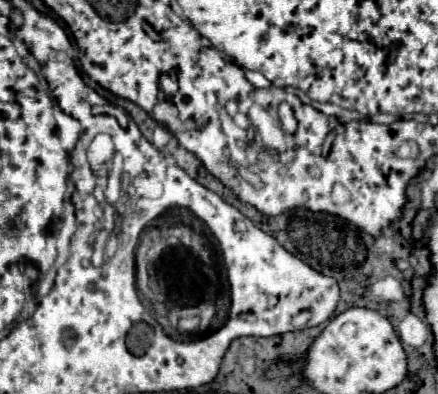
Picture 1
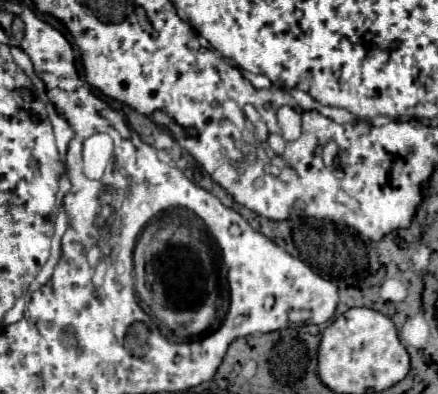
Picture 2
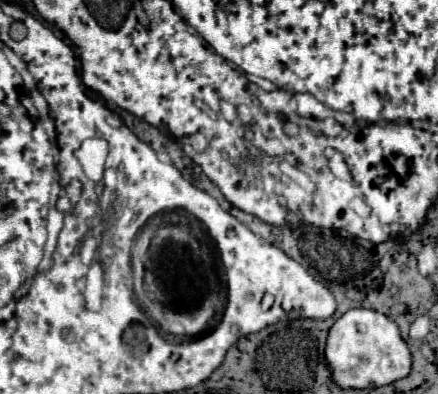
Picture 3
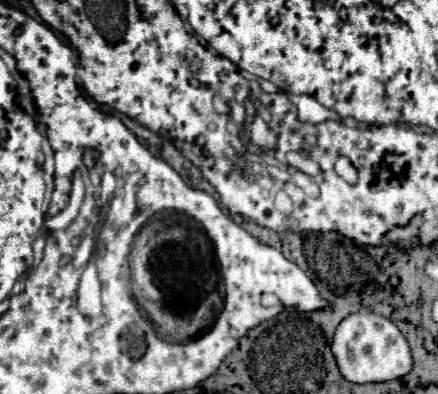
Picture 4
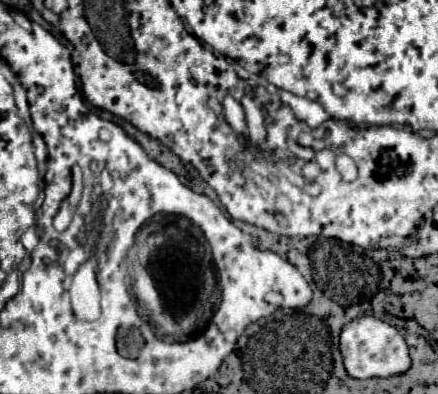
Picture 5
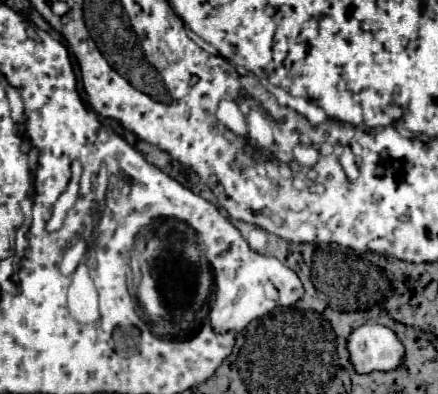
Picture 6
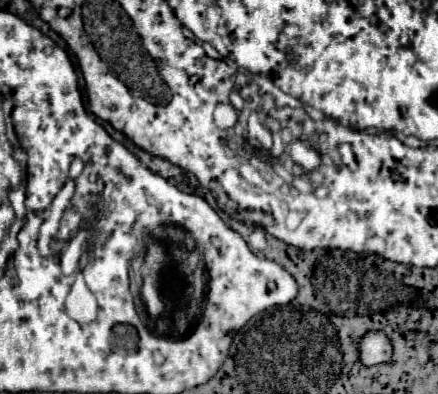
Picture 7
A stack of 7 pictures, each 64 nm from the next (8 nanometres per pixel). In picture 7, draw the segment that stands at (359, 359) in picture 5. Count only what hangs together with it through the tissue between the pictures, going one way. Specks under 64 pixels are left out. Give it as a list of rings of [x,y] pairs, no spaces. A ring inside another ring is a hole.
[[[368,330],[358,342],[358,354],[360,354],[360,362],[370,368],[376,364],[390,362],[394,348],[390,338],[382,330]]]

